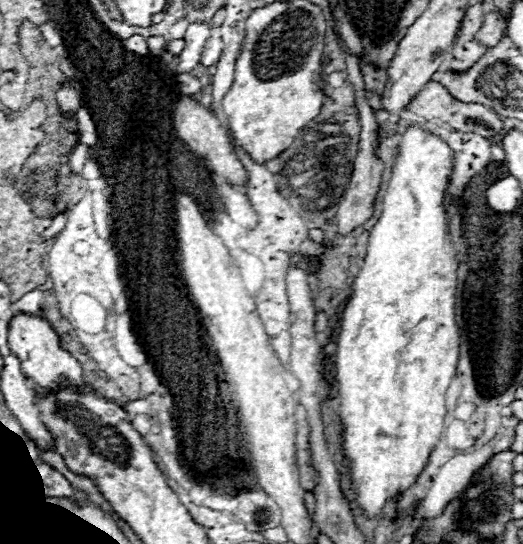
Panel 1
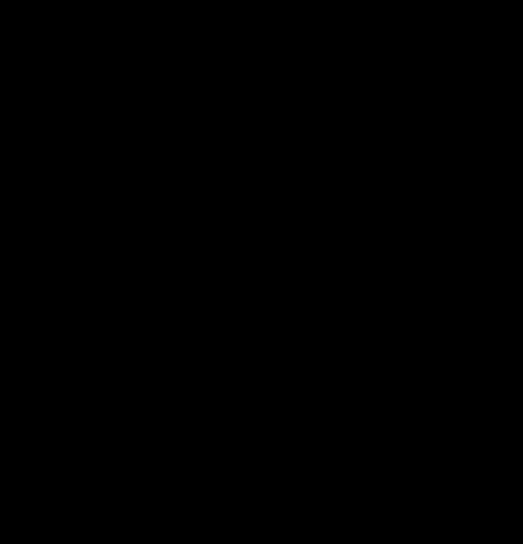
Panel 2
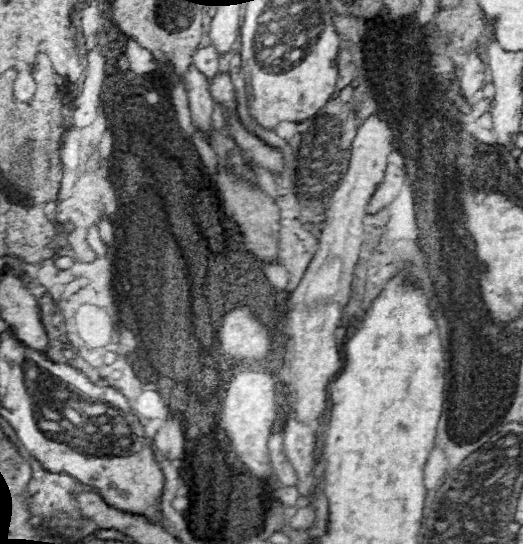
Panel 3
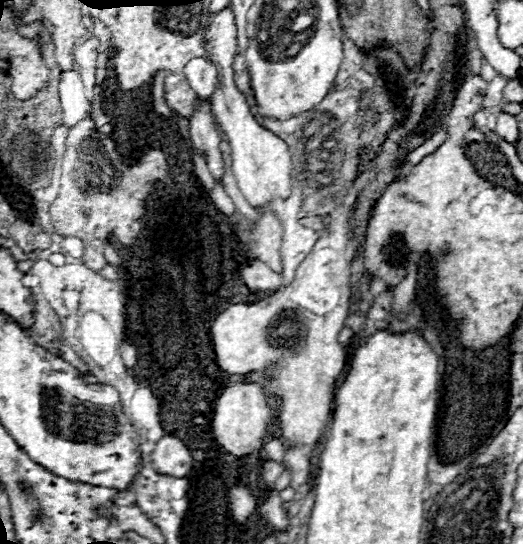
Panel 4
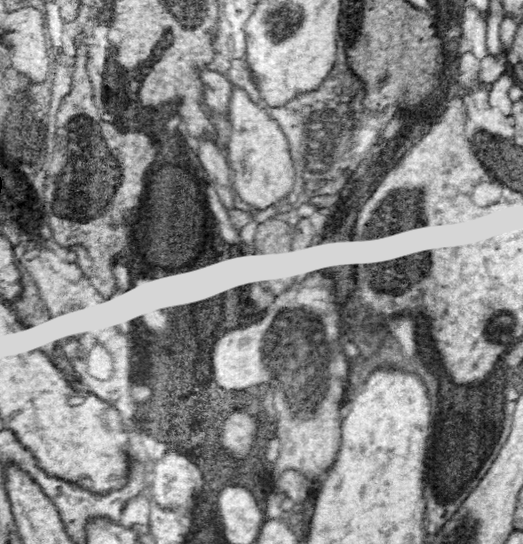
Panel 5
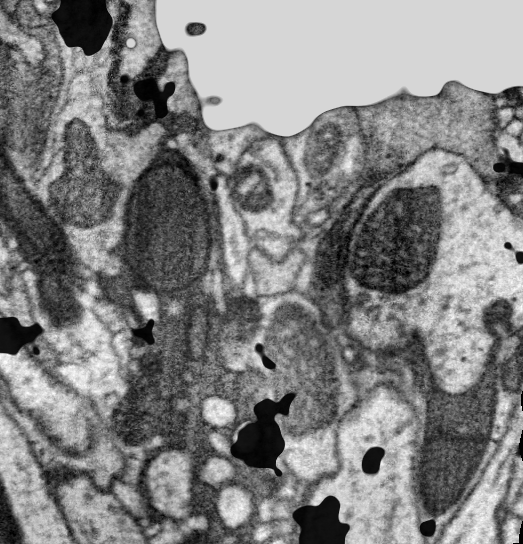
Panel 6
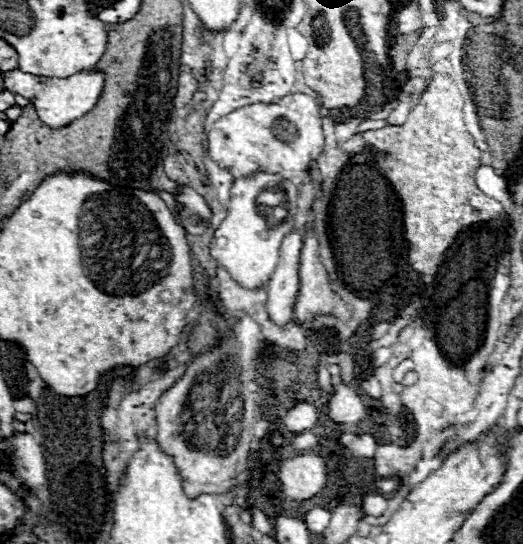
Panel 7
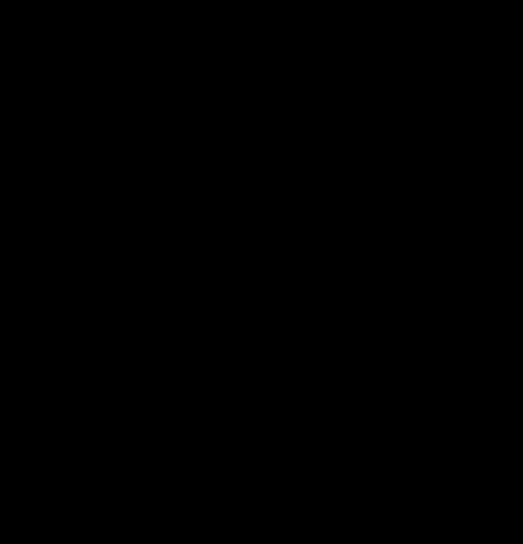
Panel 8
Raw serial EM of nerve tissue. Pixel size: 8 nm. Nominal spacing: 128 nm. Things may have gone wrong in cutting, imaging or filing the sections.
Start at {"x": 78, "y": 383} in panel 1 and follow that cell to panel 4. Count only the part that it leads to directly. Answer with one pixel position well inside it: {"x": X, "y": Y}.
{"x": 3, "y": 286}

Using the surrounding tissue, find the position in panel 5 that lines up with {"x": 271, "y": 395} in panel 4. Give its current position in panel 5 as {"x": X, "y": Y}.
{"x": 274, "y": 407}

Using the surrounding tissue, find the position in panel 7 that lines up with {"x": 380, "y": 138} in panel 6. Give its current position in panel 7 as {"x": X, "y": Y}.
{"x": 142, "y": 138}

